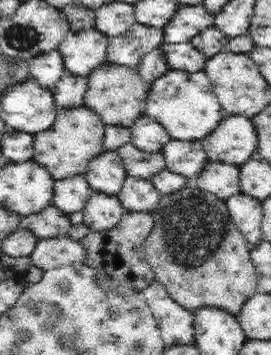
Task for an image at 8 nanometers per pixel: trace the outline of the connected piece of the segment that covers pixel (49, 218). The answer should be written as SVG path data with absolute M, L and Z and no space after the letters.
M53 204L39 213L28 215L25 217L24 223L38 239L65 235L73 226L69 215Z

